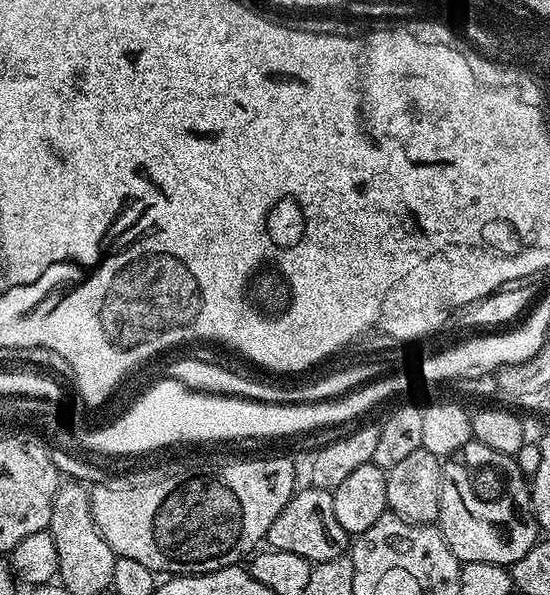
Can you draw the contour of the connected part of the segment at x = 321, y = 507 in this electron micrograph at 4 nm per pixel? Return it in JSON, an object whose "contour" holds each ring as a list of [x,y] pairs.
{"contour":[[[314,484],[296,489],[291,499],[281,508],[277,520],[269,524],[269,532],[265,539],[266,545],[281,552],[294,552],[311,563],[337,560],[344,557],[349,550],[349,536],[345,528],[337,520],[333,508],[333,493]]]}

